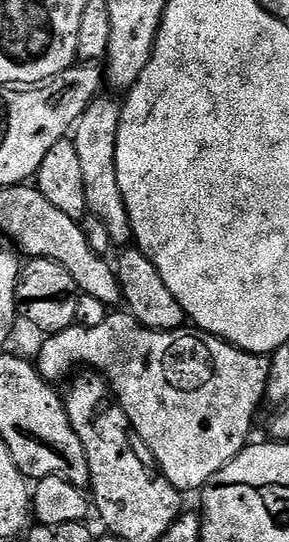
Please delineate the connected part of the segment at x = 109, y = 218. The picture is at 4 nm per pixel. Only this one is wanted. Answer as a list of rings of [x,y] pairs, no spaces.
[[[106,95],[96,97],[79,116],[73,130],[73,140],[77,147],[77,159],[81,162],[81,179],[85,179],[88,214],[105,223],[112,246],[127,247],[133,241],[129,211],[125,211],[125,199],[121,199],[121,187],[117,183],[117,131],[120,108],[118,100],[115,102]]]

